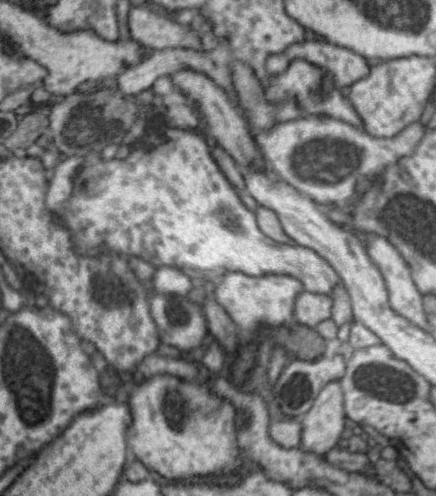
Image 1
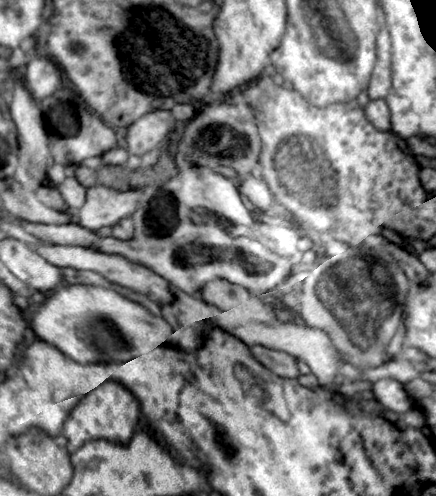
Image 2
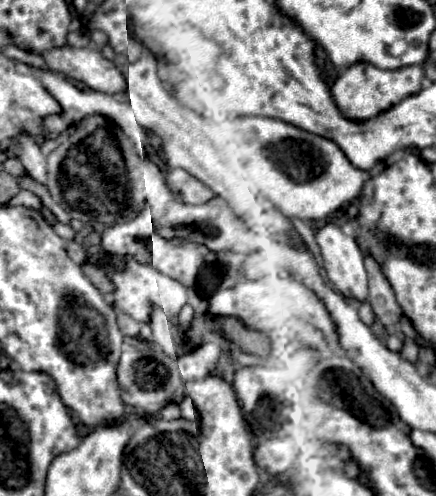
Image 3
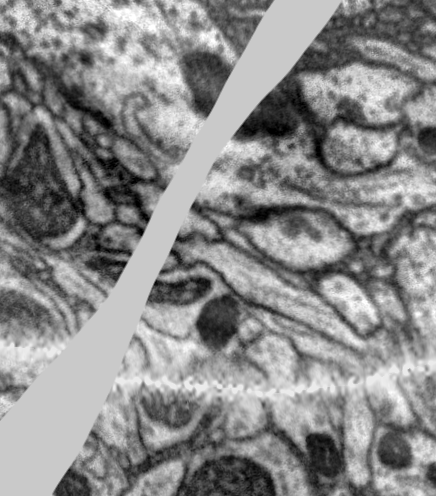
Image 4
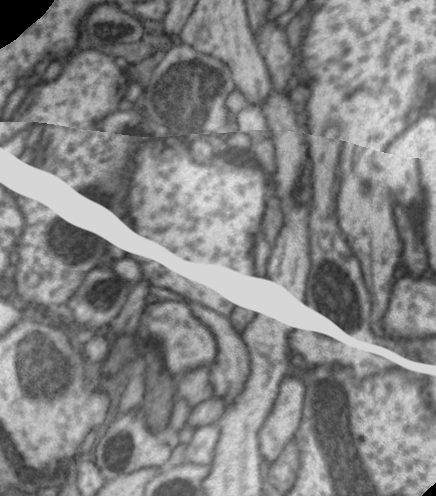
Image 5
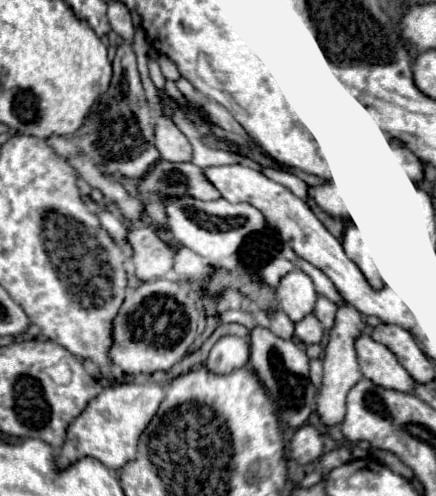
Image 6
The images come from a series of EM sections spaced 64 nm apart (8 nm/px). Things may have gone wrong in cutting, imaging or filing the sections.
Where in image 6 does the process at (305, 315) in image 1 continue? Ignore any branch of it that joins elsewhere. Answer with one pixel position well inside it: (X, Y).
(309, 331)

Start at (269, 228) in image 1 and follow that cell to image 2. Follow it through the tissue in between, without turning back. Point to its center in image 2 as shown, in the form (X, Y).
(122, 228)

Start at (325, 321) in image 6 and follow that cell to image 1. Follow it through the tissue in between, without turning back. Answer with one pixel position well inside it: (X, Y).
(361, 338)

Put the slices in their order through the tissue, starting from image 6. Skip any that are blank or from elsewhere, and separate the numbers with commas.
6, 4, 2, 3, 5, 1

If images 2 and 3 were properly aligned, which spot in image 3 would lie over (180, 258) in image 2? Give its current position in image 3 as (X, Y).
(215, 230)

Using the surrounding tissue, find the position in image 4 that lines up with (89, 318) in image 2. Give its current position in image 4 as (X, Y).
(301, 243)

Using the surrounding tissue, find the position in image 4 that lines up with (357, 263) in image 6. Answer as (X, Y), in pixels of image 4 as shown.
(337, 304)

